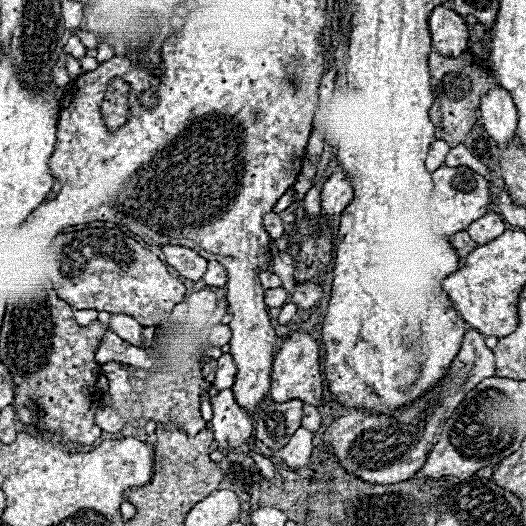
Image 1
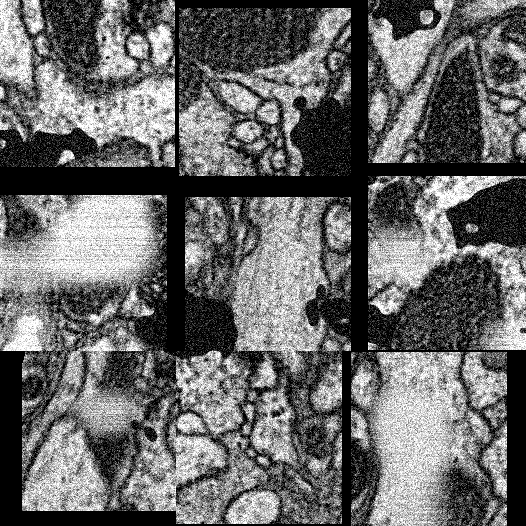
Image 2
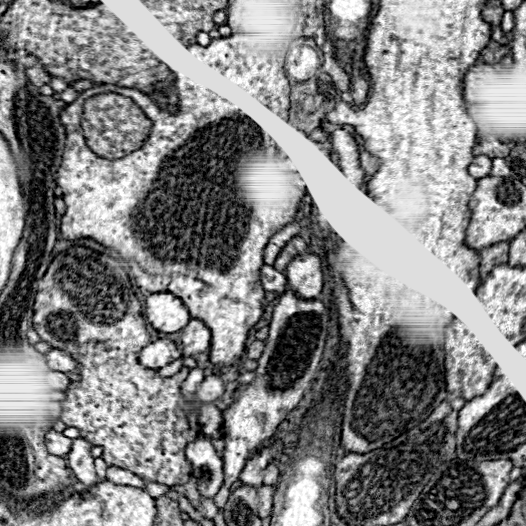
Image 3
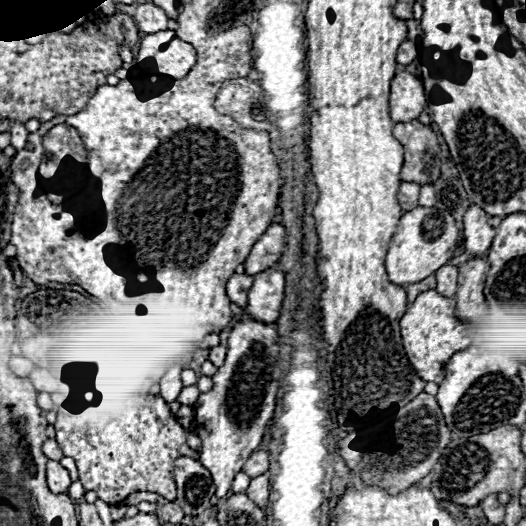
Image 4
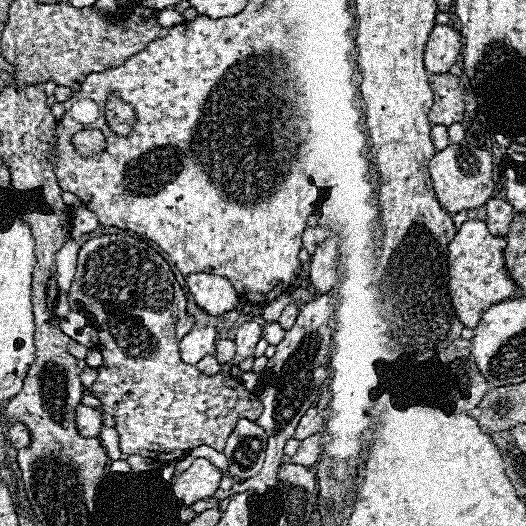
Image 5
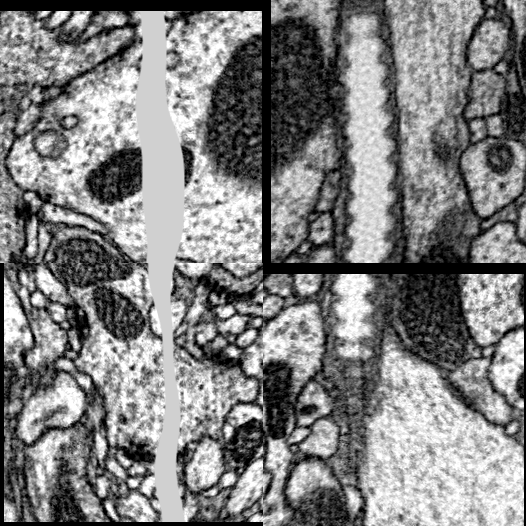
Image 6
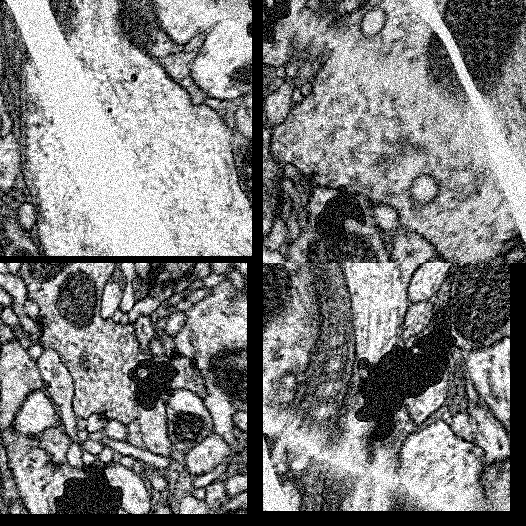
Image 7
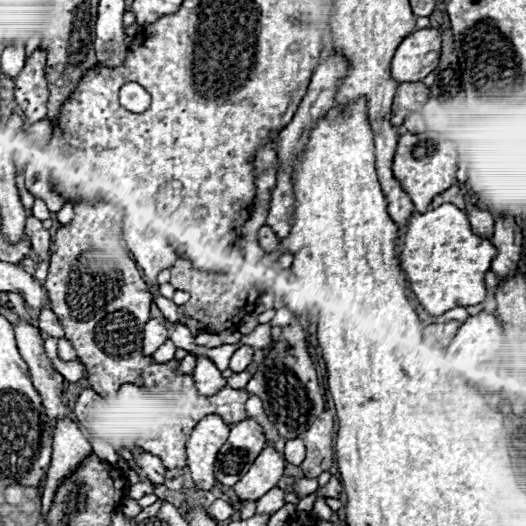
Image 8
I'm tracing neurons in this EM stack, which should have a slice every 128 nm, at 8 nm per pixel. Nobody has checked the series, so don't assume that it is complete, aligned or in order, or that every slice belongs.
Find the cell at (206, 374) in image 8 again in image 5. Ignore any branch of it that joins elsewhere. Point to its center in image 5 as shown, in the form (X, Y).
(226, 350)

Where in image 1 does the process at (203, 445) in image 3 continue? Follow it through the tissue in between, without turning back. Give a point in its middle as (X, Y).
(226, 374)

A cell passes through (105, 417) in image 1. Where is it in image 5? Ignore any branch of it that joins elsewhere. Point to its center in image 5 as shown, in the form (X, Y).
(88, 419)

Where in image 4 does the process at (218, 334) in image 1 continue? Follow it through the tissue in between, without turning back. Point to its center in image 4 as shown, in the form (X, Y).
(188, 396)

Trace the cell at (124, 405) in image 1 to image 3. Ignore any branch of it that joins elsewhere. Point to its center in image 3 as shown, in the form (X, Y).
(81, 461)

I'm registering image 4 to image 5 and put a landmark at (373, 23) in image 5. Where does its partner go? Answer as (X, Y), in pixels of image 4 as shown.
(333, 92)

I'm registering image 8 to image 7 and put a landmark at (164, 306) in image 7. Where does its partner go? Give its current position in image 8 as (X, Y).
(226, 339)

